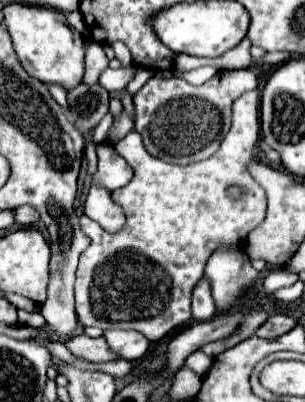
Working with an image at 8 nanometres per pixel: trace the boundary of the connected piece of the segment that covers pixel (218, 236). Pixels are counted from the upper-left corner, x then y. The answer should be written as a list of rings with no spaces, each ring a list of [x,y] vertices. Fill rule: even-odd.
[[[253,89],[241,95],[233,103],[233,119],[229,135],[225,135],[219,151],[193,165],[169,165],[153,155],[149,155],[141,143],[141,135],[131,131],[125,139],[115,145],[115,151],[125,157],[133,167],[135,175],[129,185],[111,193],[113,201],[121,205],[125,213],[125,227],[117,233],[107,233],[99,223],[79,217],[83,233],[91,239],[91,245],[81,253],[75,281],[75,299],[77,299],[77,317],[83,327],[99,329],[135,329],[143,333],[149,341],[159,341],[171,329],[187,323],[191,319],[191,291],[195,283],[203,277],[207,257],[215,251],[217,245],[245,245],[245,237],[265,219],[267,199],[263,187],[251,177],[245,169],[249,163],[255,143],[259,141],[259,97],[261,91]],[[227,185],[241,185],[245,195],[237,201],[227,197]]]

